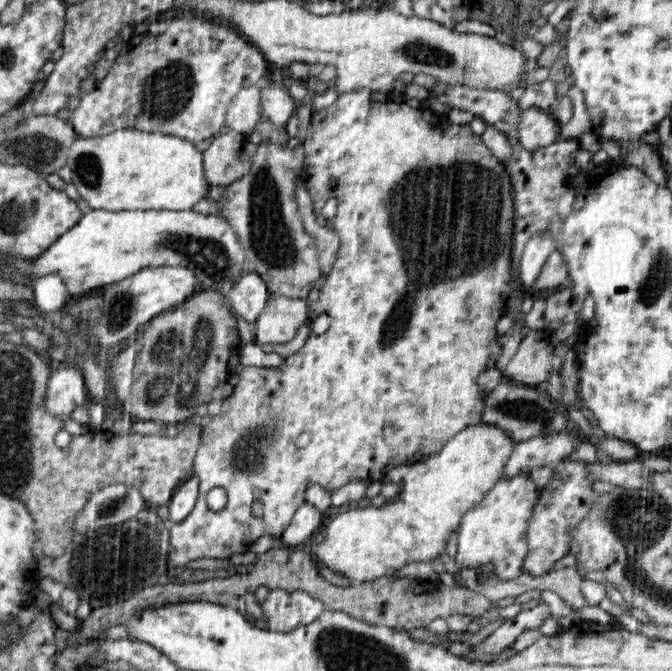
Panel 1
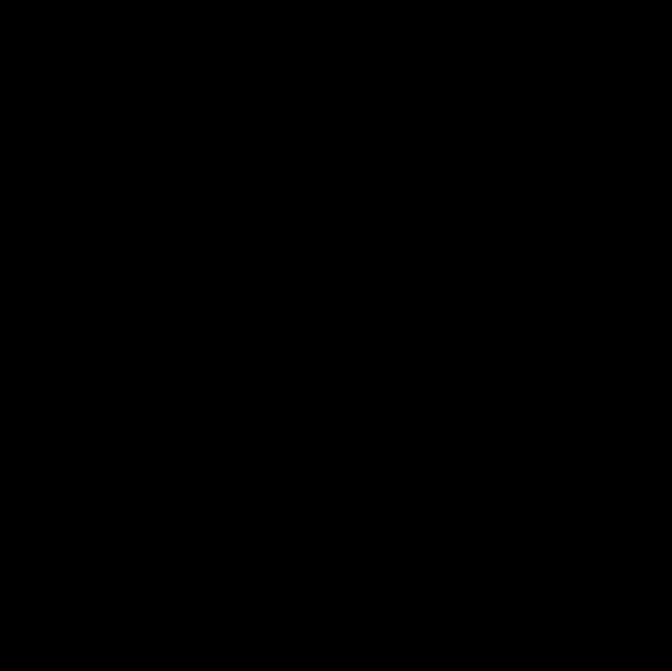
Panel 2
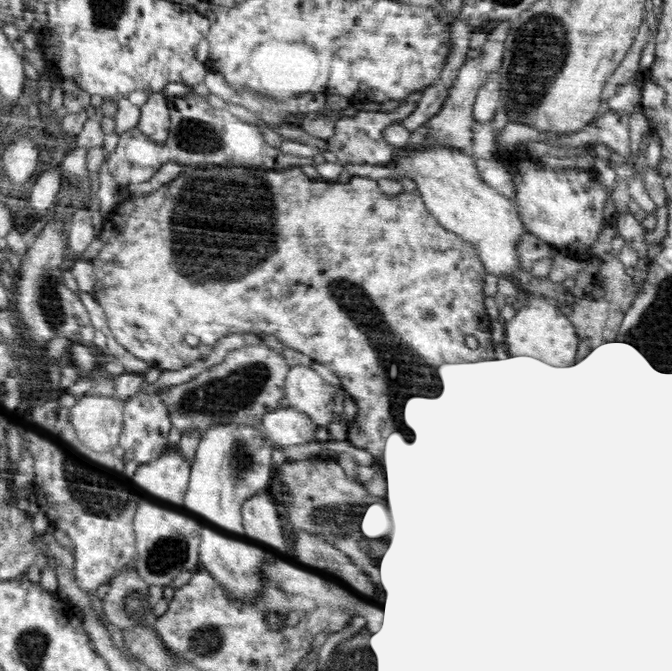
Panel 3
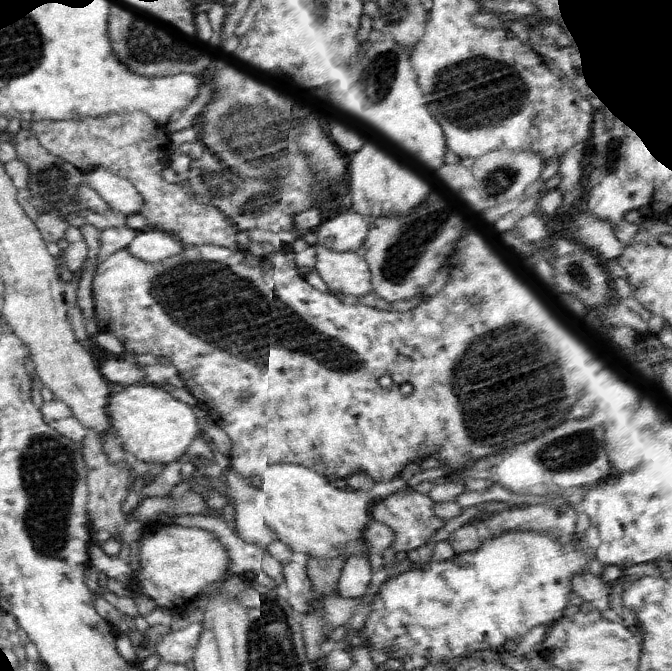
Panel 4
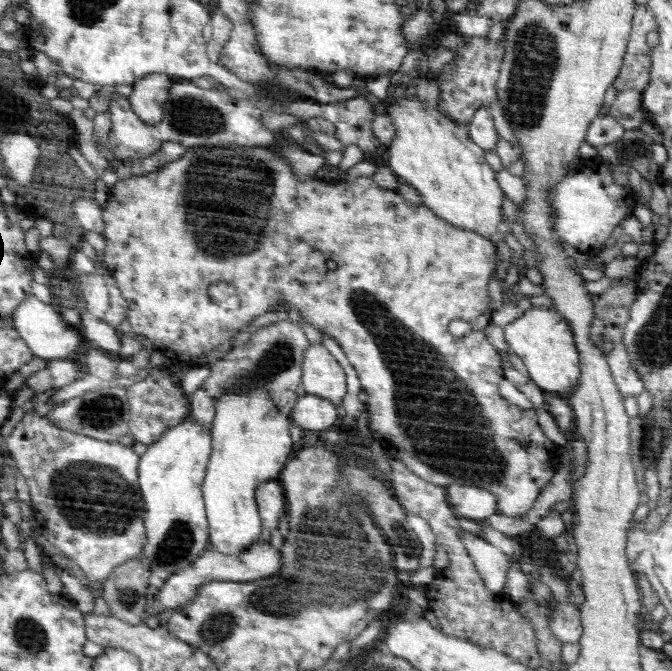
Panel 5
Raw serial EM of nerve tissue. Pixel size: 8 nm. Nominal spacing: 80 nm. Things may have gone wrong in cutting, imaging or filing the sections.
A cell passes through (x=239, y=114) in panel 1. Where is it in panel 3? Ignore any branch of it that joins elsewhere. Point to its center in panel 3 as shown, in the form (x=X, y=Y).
(x=100, y=421)

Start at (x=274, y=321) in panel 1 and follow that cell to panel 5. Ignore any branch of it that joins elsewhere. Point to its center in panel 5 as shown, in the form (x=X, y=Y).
(x=323, y=376)

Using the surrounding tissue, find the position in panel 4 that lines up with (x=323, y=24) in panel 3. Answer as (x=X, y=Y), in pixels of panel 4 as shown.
(x=483, y=616)

